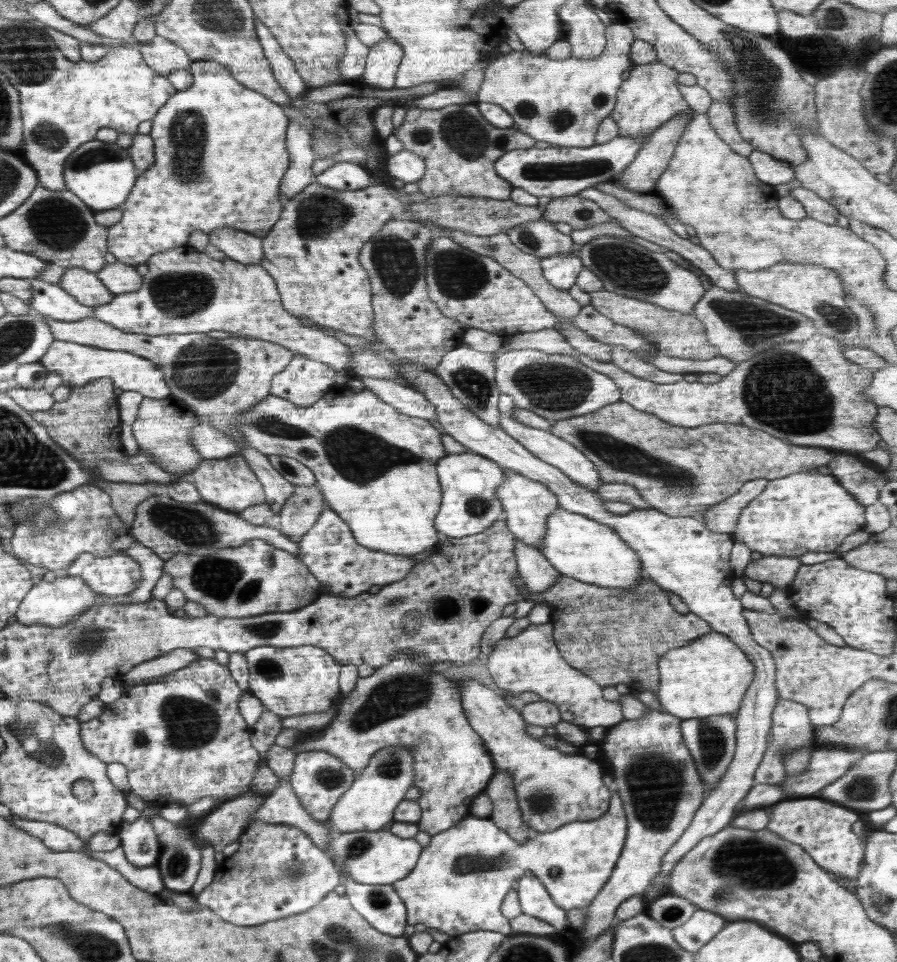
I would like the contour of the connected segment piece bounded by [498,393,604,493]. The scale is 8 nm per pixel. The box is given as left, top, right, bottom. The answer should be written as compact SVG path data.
M501 393L499 396L498 410L500 411L499 424L500 428L507 432L512 438L515 438L528 452L534 454L543 460L548 462L552 466L555 466L557 470L560 470L566 477L570 478L572 482L576 482L578 486L586 488L586 490L592 490L597 493L600 486L604 486L604 481L600 479L600 474L594 466L594 463L590 462L588 458L584 456L576 447L572 446L569 442L558 438L558 436L552 434L549 430L540 430L539 428L532 428L526 426L526 424L520 424L512 418L512 407L514 407L513 398L506 393Z

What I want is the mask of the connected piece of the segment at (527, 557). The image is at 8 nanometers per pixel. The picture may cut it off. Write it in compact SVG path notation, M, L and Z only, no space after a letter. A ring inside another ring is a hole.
M520 540L514 542L514 555L518 572L524 582L524 596L536 596L544 594L550 586L556 584L556 580L563 574L552 566L542 553L528 544L522 544Z

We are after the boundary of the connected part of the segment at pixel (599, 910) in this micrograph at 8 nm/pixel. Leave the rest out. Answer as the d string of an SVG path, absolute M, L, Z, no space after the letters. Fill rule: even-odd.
M648 709L640 719L624 719L613 727L607 728L605 738L599 743L603 751L602 754L606 756L606 760L612 766L609 773L614 779L614 784L616 784L616 792L623 802L628 828L624 848L622 848L622 853L610 878L594 897L594 900L586 907L584 925L580 928L582 930L580 936L586 945L590 944L592 940L596 940L604 930L608 930L614 924L616 911L622 902L634 895L642 895L646 892L648 885L652 883L652 879L660 871L662 857L684 834L690 825L690 821L693 820L694 814L702 804L706 787L702 783L702 777L696 771L694 758L684 743L680 722L682 722L681 718L669 714L667 711L660 712L660 710Z

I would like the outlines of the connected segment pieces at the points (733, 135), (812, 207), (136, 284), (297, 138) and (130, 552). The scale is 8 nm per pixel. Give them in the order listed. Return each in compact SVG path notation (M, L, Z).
M712 100L712 105L708 107L706 116L708 116L710 126L714 128L714 132L716 132L736 154L748 156L753 151L752 145L743 141L739 130L736 128L734 108L732 108L730 103Z
M797 187L790 192L790 195L802 204L807 217L812 218L814 221L849 229L850 219L840 214L836 207L819 198L814 192Z
M119 261L107 264L96 274L98 274L100 282L103 282L104 286L114 295L134 292L140 288L144 280L136 268Z
M289 121L287 130L288 152L290 152L288 170L282 177L279 194L282 208L290 199L300 195L300 192L315 180L312 164L316 160L315 152L311 146L311 135L300 122Z
M134 541L125 554L140 564L142 578L140 588L128 594L128 598L120 598L120 602L142 603L149 601L152 599L152 590L163 573L165 560L140 541Z

